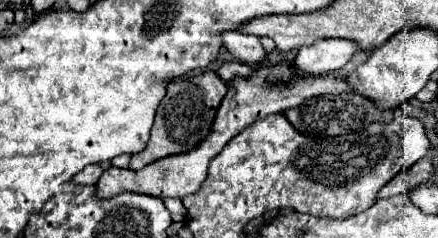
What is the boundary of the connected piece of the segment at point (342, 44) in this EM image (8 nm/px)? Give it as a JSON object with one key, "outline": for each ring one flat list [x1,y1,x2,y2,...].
{"outline":[[317,40,317,44,301,48,291,66,297,70,297,76,325,76,345,66,357,52,357,44,349,40]]}

